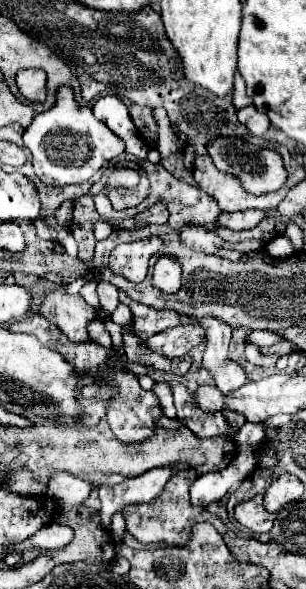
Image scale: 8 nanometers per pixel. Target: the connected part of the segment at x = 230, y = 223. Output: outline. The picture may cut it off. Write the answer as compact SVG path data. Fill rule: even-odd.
M246 209L246 211L236 211L236 213L220 213L218 215L218 225L234 229L234 231L244 231L252 229L262 221L266 211L256 211L256 209Z

